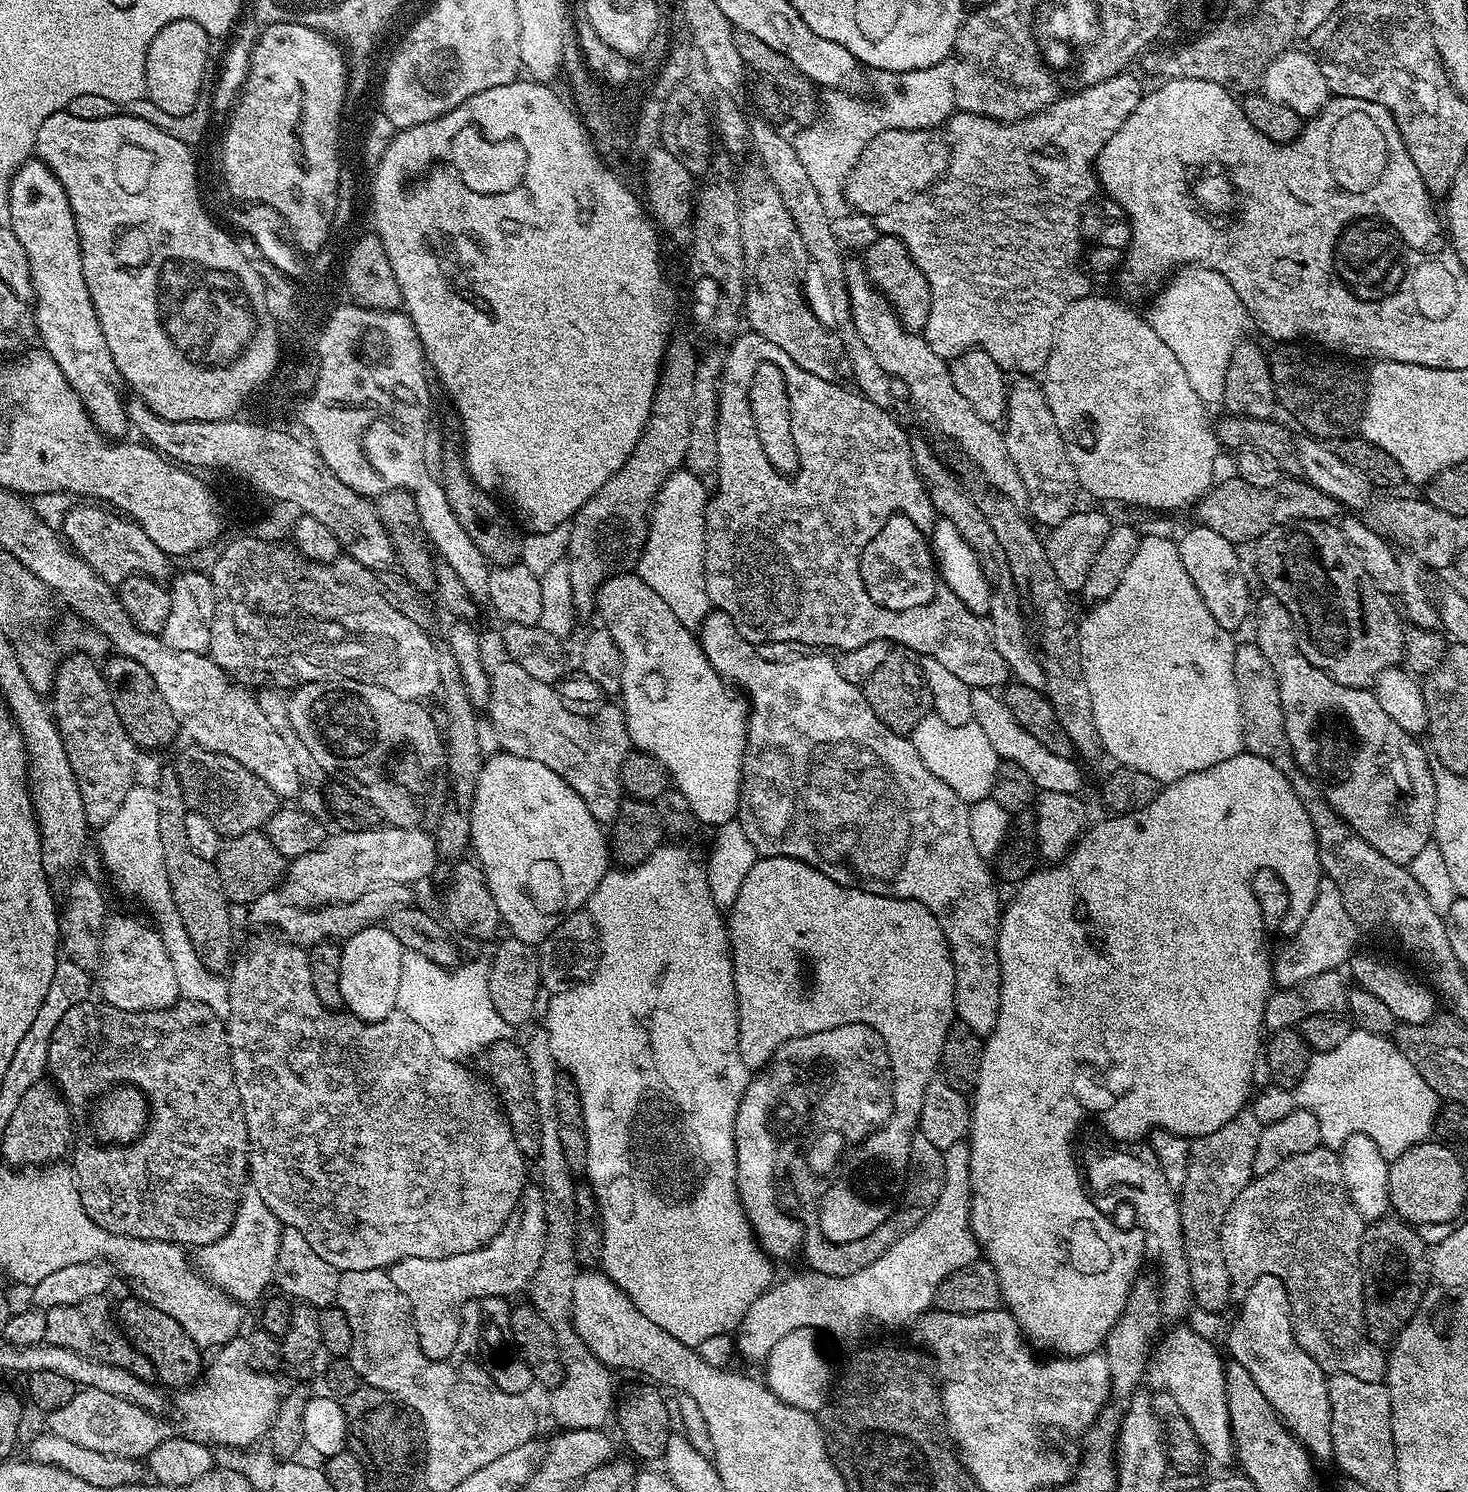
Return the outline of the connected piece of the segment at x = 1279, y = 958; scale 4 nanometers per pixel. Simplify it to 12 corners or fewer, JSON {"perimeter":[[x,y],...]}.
{"perimeter":[[1321,879],[1314,906],[1271,957],[1287,986],[1343,969],[1357,926],[1338,886]]}

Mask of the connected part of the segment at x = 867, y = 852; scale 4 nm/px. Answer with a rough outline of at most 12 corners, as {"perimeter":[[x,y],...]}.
{"perimeter":[[828,654],[745,688],[738,821],[761,857],[920,900],[955,1019],[998,1022],[1002,900],[969,805]]}

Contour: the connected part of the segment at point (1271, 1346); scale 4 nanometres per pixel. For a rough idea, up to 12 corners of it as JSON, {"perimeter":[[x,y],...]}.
{"perimeter":[[1260,1276],[1226,1332],[1292,1435],[1332,1455],[1328,1381],[1292,1333],[1286,1286]]}

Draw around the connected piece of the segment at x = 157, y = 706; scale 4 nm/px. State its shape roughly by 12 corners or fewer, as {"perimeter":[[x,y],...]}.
{"perimeter":[[129,656],[102,671],[137,749],[164,748],[181,726],[154,678]]}

